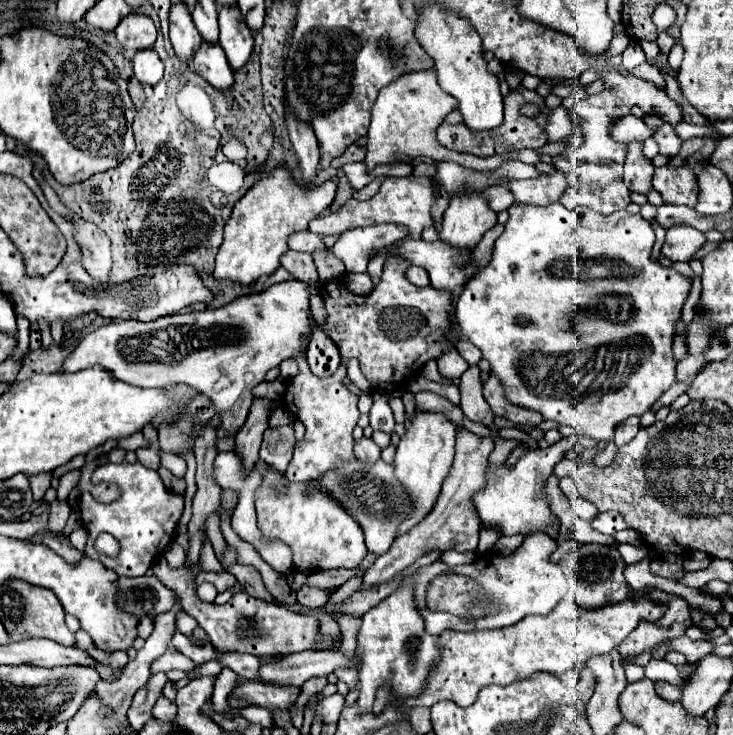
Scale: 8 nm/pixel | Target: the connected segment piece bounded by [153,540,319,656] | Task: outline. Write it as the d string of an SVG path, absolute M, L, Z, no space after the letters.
M209 540L203 544L201 560L195 568L177 568L171 570L165 562L165 558L159 558L153 564L155 576L171 590L175 590L181 596L183 610L193 616L199 626L207 632L211 644L219 652L247 652L253 656L275 656L275 654L291 654L291 652L301 652L309 650L315 646L315 636L319 630L319 622L315 616L301 616L291 612L289 608L277 604L277 602L267 602L261 598L253 598L245 592L239 592L233 596L227 604L205 604L197 598L195 576L199 570L207 572L218 572L223 570L221 562L215 558L213 547Z

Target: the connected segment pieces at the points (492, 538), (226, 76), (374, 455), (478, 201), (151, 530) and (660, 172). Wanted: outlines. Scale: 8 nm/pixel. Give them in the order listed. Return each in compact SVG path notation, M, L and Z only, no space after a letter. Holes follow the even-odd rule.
M482 524L478 551L483 553L487 552L487 550L491 550L491 548L493 548L493 544L497 542L497 538L499 538L499 534L495 532L495 528L485 528Z
M207 42L201 44L195 58L195 72L207 80L215 90L227 92L233 86L233 72L225 58L225 52L219 46L209 46Z
M361 438L359 442L355 442L355 456L357 456L357 460L365 460L365 462L373 464L373 460L377 460L381 456L381 450L371 438Z
M463 192L451 196L439 236L457 250L471 250L495 224L497 214L481 198L481 192Z
M107 462L93 472L91 482L95 486L101 482L115 484L121 494L115 502L109 502L109 504L97 502L91 492L81 494L81 504L79 504L81 520L83 520L85 530L89 532L85 556L99 560L105 568L115 570L119 576L145 576L145 572L151 568L153 560L163 554L165 546L173 538L175 526L183 512L183 496L165 490L159 474L155 470L143 466L141 462L135 462L135 464ZM101 532L109 532L119 540L121 552L117 558L107 558L107 556L101 556L95 552L93 542Z
M689 166L655 168L653 188L663 196L665 204L685 204L689 208L695 208L695 204L697 204L695 172Z

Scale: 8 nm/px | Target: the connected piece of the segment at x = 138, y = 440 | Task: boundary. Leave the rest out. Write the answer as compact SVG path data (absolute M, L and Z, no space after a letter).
M133 434L133 436L117 442L117 448L123 448L123 450L137 450L137 448L145 448L145 446L149 446L149 444L143 438L143 434Z

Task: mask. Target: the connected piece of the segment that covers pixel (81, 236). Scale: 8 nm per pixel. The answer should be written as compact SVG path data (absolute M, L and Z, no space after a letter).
M73 218L77 228L77 242L83 250L83 268L93 276L97 282L107 284L111 272L111 244L109 236L101 232L95 224L85 222L81 218Z

